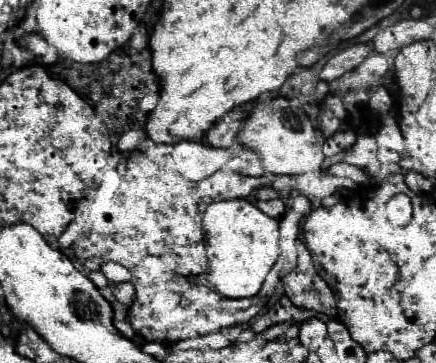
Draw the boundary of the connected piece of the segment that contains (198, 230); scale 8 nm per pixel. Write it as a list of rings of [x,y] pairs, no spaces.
[[[143,150],[129,152],[115,168],[87,188],[79,202],[73,202],[75,218],[57,238],[61,248],[71,248],[75,242],[75,254],[87,270],[97,270],[109,260],[133,268],[145,256],[177,256],[177,272],[181,276],[201,276],[209,268],[203,214],[213,200],[247,198],[263,186],[277,190],[291,188],[289,176],[263,174],[253,178],[231,170],[219,170],[207,180],[191,182],[151,162]]]

